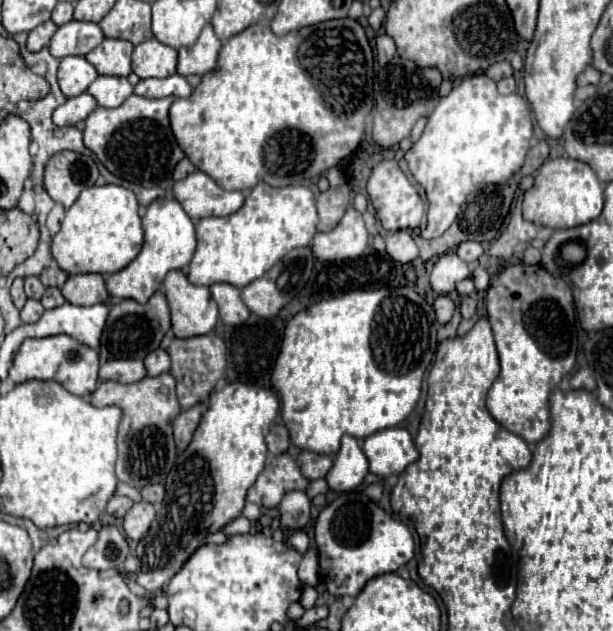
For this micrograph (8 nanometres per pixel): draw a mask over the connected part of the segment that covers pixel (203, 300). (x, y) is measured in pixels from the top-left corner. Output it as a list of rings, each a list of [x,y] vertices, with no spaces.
[[[181,271],[167,273],[163,291],[171,307],[173,333],[181,339],[211,333],[217,323],[217,305],[209,287],[199,287],[187,281]]]

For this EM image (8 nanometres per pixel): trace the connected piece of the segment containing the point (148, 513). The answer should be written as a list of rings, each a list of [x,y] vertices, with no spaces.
[[[139,501],[129,509],[129,513],[123,521],[123,529],[129,539],[139,541],[151,527],[153,519],[155,519],[155,505],[147,503],[147,501]]]

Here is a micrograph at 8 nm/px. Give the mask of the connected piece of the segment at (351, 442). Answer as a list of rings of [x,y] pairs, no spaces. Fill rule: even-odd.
[[[345,435],[341,439],[341,449],[333,461],[331,473],[327,473],[325,477],[329,483],[329,489],[339,493],[353,491],[365,481],[367,473],[369,473],[367,457],[357,445],[357,439],[351,435]]]

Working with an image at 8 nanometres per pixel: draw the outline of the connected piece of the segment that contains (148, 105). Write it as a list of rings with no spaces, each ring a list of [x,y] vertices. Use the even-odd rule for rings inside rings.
[[[131,95],[115,109],[97,107],[85,121],[85,145],[113,175],[125,181],[143,187],[169,187],[175,165],[185,157],[169,125],[169,107],[173,99],[175,97],[147,99],[141,95]]]

